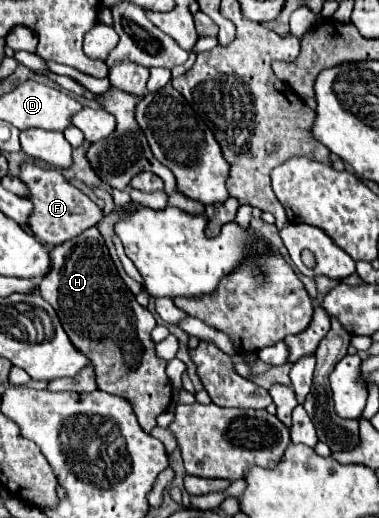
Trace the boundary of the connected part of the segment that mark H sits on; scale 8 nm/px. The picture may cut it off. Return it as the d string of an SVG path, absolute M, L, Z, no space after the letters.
M81 233L75 239L69 239L63 245L53 247L51 267L53 267L51 273L45 277L45 281L39 283L39 295L53 305L65 333L71 337L71 343L77 349L83 349L87 357L91 357L91 365L95 367L97 373L97 387L101 391L131 401L141 427L145 431L151 431L157 425L155 417L167 411L171 403L171 389L173 389L169 387L169 377L165 373L167 363L157 357L155 341L151 339L151 331L157 325L155 317L149 313L149 309L137 303L135 295L127 289L127 285L119 277L101 233Z

